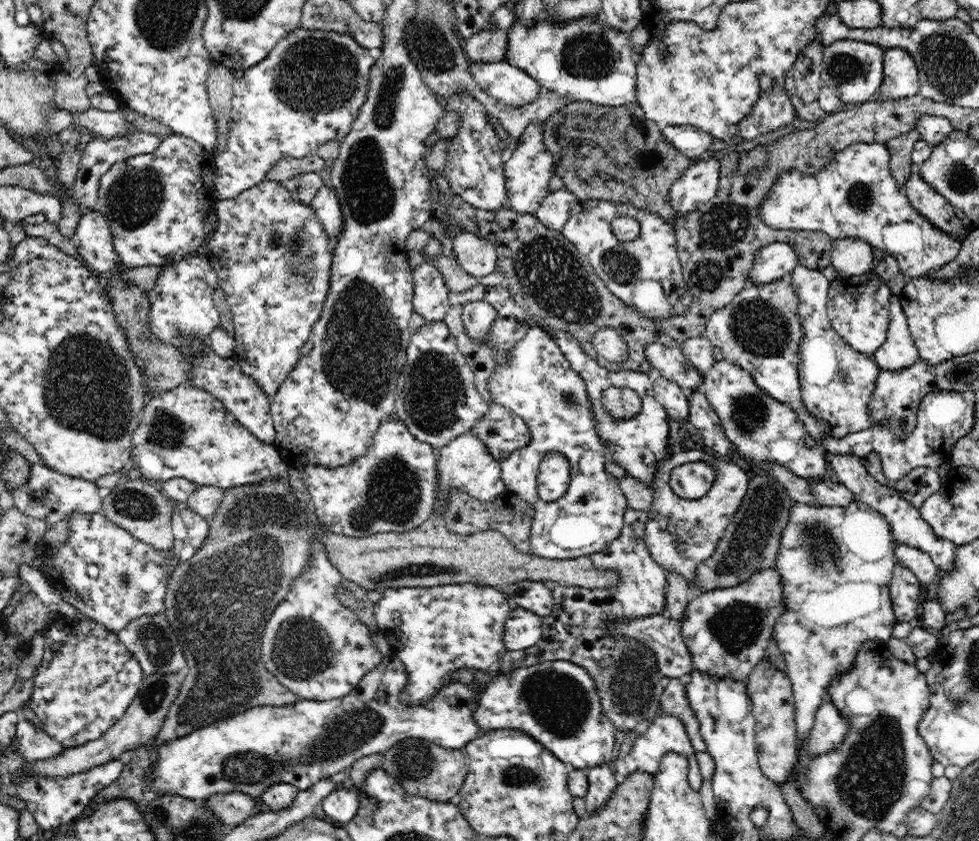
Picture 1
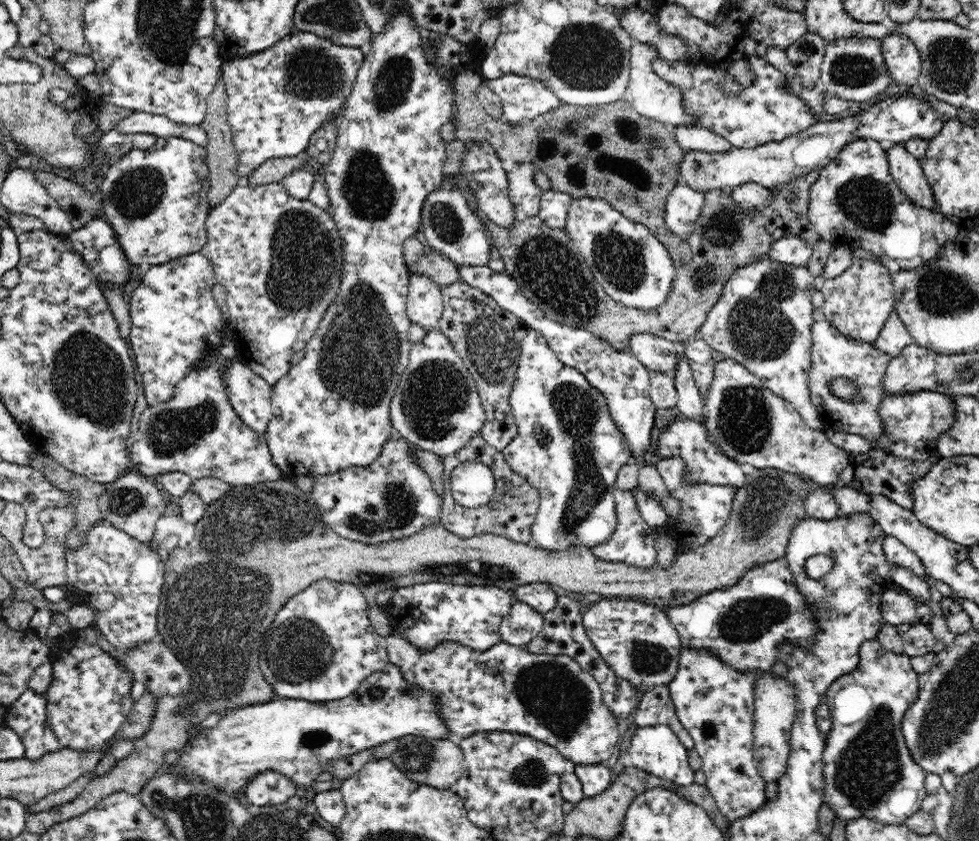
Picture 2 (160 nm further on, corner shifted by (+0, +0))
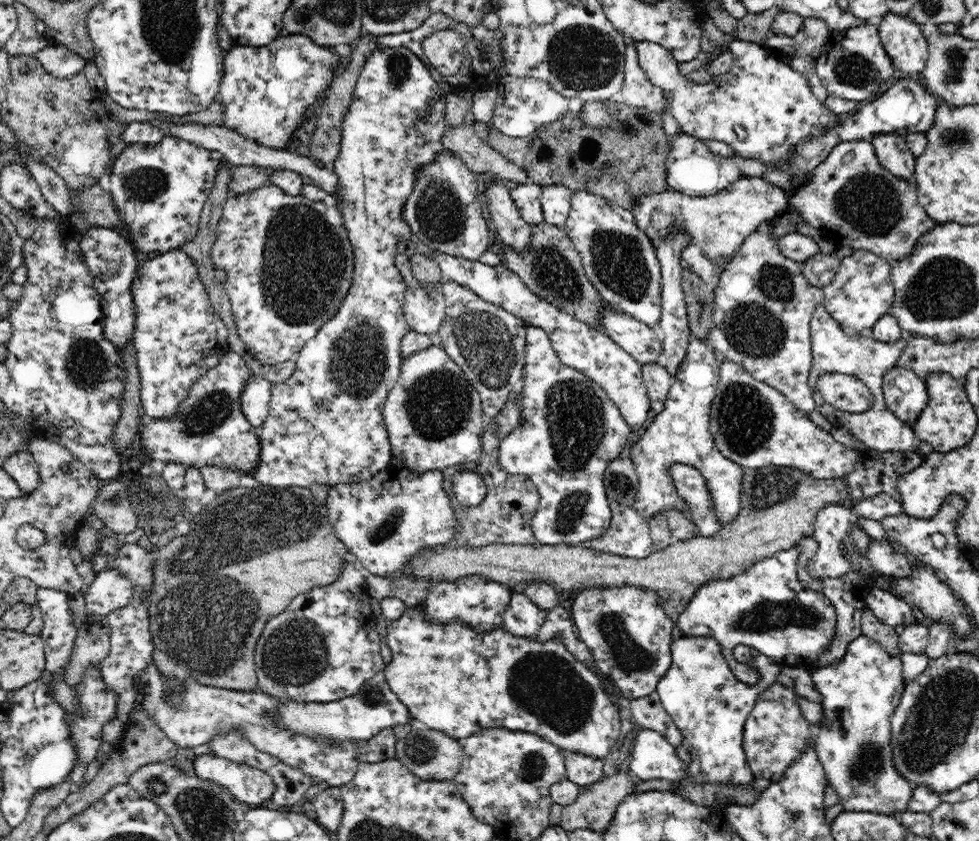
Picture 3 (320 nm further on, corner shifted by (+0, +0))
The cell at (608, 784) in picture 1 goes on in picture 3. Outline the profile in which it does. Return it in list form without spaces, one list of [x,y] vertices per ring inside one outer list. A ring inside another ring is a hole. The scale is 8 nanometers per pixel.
[[[562,751],[566,768],[566,779],[581,788],[592,786],[595,782],[604,778],[604,762],[598,758],[590,758],[584,754]]]

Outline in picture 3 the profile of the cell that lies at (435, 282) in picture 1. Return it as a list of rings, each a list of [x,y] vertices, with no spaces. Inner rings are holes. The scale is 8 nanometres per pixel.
[[[414,286],[408,288],[403,312],[410,330],[420,334],[434,334],[446,318],[446,301],[440,290]]]

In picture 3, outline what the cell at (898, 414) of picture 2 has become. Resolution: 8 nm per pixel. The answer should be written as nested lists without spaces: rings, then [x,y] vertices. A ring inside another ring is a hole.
[[[892,367],[884,373],[885,405],[904,424],[911,426],[927,407],[926,384],[912,370]]]

